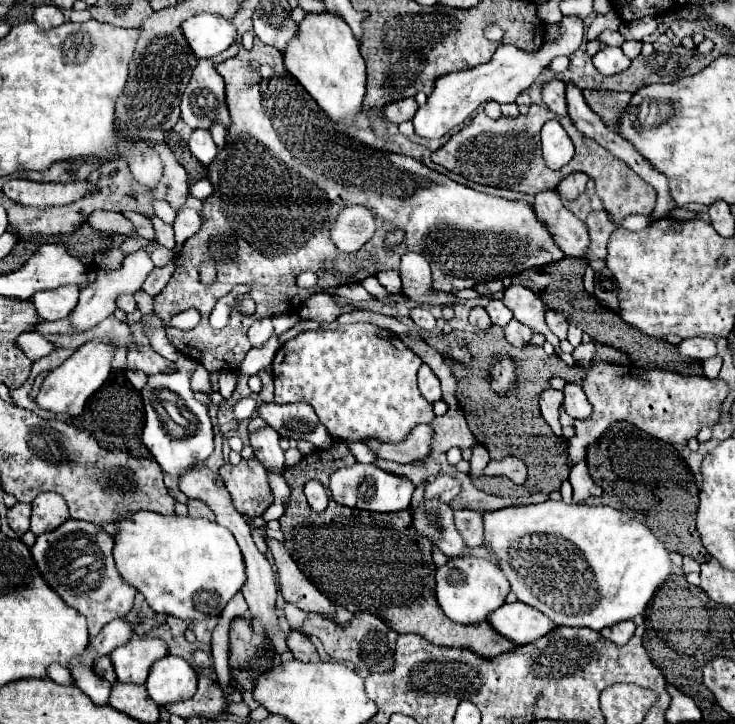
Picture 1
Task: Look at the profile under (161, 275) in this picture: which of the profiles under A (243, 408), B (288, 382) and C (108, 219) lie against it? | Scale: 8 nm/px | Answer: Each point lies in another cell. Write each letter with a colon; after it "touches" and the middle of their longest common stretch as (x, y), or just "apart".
A: apart
B: apart
C: apart

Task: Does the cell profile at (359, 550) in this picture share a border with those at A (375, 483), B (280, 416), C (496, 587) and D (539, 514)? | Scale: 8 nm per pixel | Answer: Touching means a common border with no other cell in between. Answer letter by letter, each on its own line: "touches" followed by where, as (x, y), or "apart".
A: touches (366, 509)
B: touches (326, 449)
C: touches (444, 611)
D: touches (499, 633)

